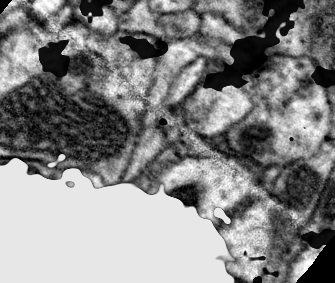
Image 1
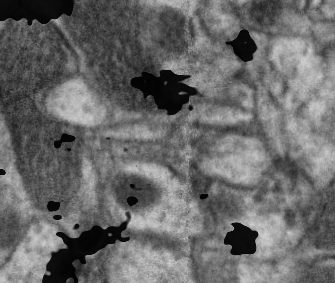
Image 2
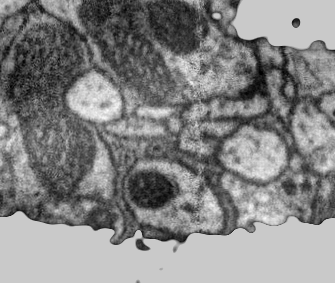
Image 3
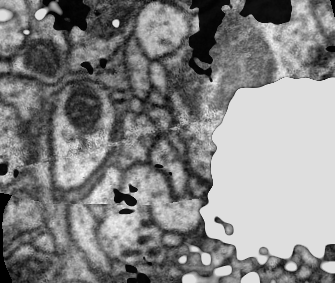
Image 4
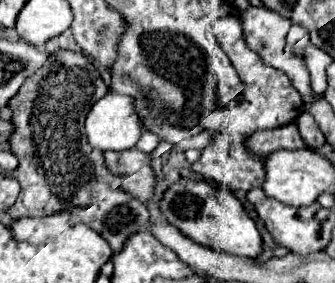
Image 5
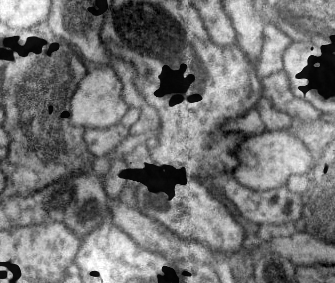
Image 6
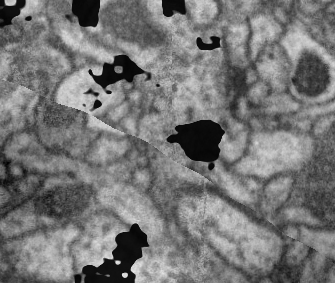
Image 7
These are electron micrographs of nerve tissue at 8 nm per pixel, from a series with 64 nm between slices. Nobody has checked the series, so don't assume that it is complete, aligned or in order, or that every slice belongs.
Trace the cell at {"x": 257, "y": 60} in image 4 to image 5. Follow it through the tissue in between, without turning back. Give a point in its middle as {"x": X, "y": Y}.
{"x": 184, "y": 86}

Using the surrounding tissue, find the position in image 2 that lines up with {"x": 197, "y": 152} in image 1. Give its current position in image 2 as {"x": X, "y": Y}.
{"x": 178, "y": 171}

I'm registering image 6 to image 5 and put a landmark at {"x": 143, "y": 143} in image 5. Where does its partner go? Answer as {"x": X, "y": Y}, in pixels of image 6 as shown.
{"x": 126, "y": 117}

